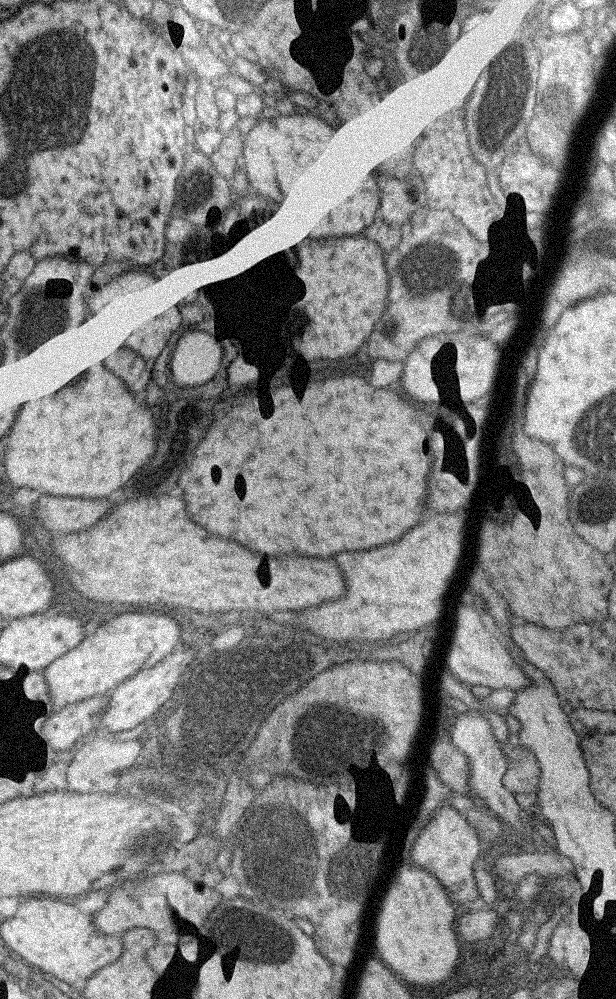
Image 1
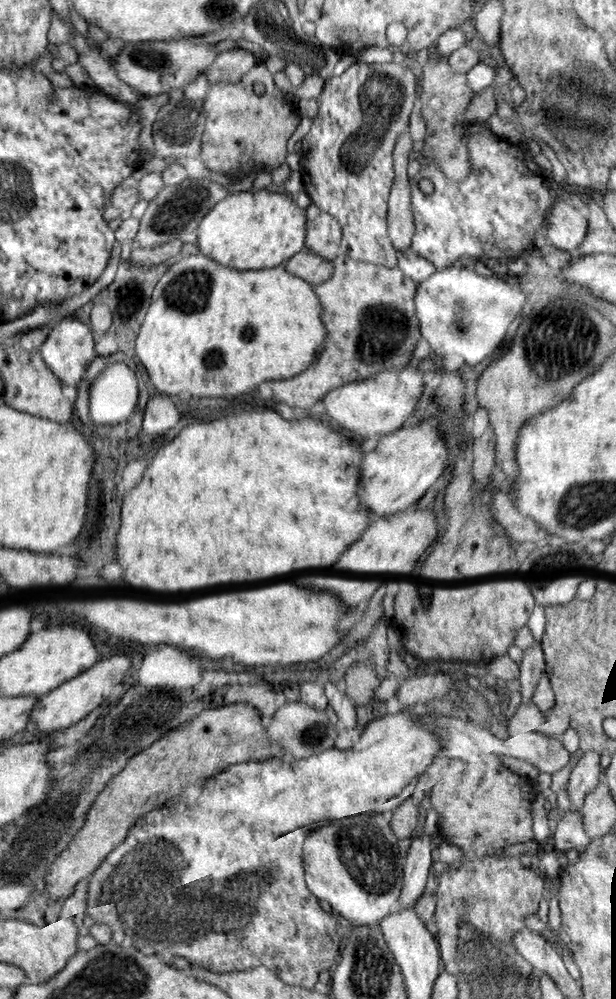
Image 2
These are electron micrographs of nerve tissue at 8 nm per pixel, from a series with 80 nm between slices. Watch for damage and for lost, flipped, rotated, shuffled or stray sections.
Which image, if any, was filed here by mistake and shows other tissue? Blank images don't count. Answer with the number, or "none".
none

